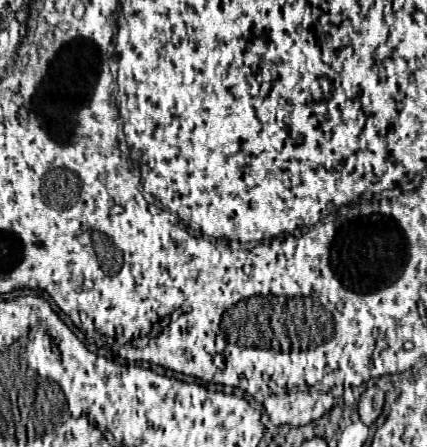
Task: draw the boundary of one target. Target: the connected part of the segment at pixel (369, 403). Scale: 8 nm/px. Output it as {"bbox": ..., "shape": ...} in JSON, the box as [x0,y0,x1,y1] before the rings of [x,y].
{"bbox":[359,387,385,425],"shape":[[[367,387],[367,391],[359,399],[359,417],[365,425],[371,425],[377,421],[377,417],[383,411],[383,397],[385,393],[377,387]]]}

